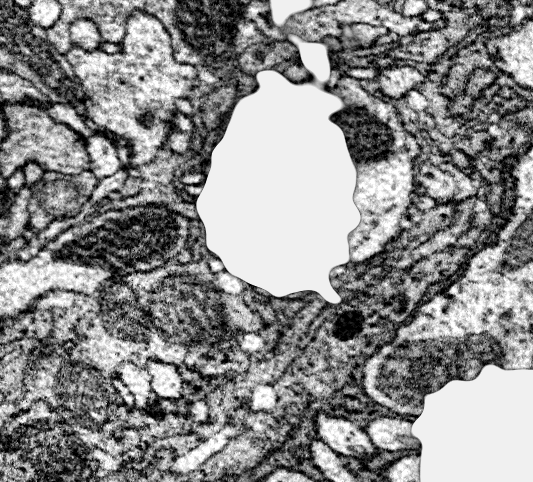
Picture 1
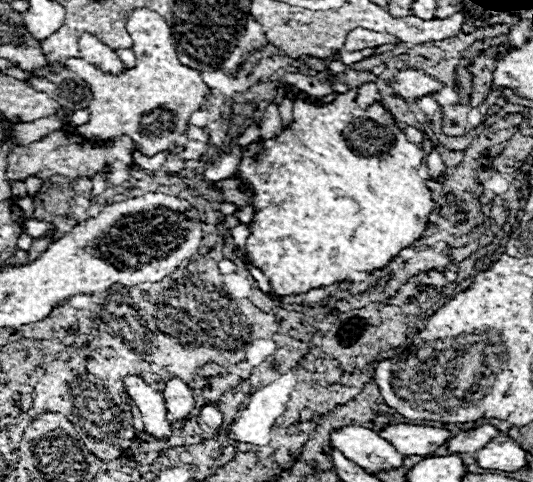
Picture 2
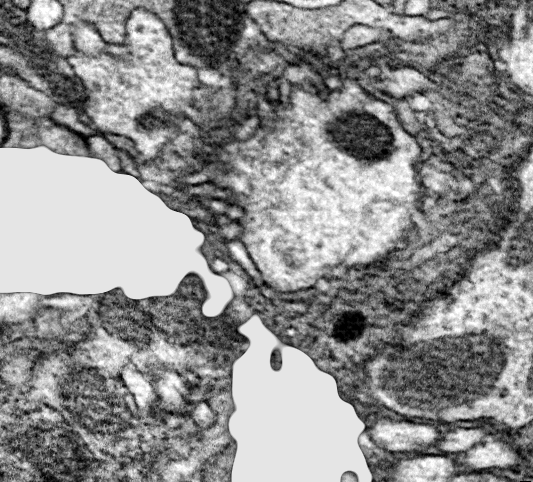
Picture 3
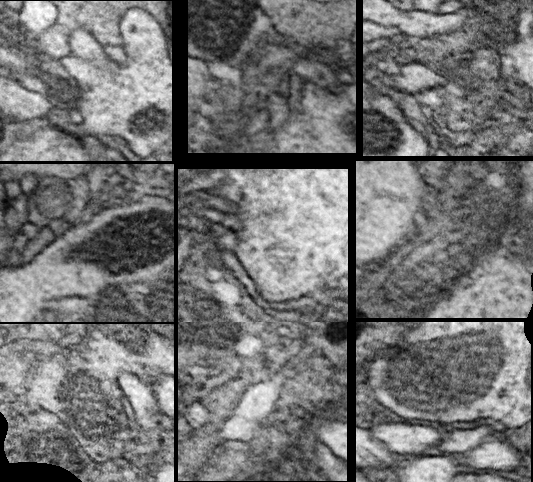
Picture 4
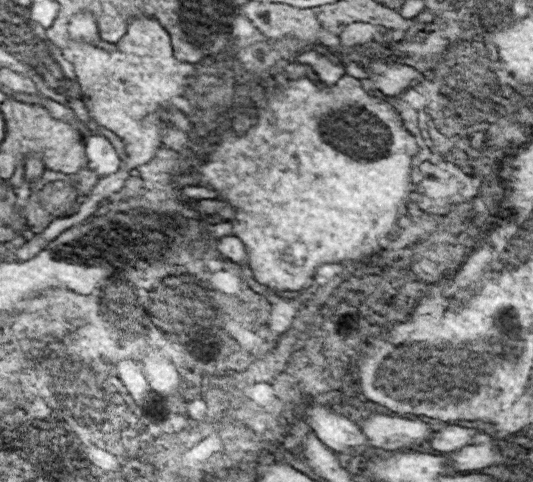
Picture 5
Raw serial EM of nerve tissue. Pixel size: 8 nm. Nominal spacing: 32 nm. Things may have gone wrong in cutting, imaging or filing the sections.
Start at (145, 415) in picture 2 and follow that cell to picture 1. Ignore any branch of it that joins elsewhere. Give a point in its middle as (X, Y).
(138, 382)

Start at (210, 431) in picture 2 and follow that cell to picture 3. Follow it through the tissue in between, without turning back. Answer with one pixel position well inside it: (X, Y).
(203, 415)

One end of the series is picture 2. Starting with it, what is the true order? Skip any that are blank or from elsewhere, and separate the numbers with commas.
2, 4, 3, 1, 5

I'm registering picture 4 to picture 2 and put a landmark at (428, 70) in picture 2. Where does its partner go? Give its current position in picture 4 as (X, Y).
(435, 65)

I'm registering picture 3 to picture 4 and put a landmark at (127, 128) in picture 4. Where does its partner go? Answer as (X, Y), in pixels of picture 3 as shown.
(134, 128)

